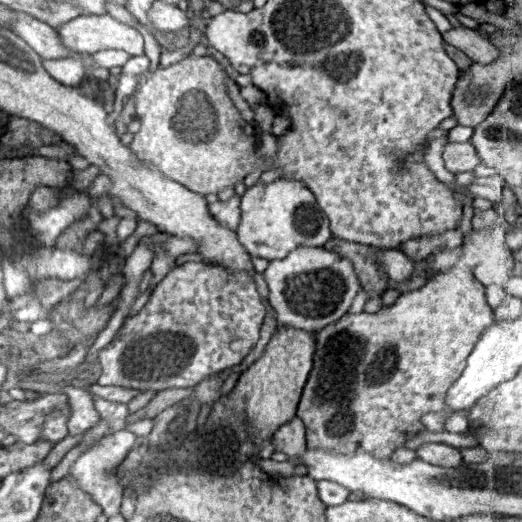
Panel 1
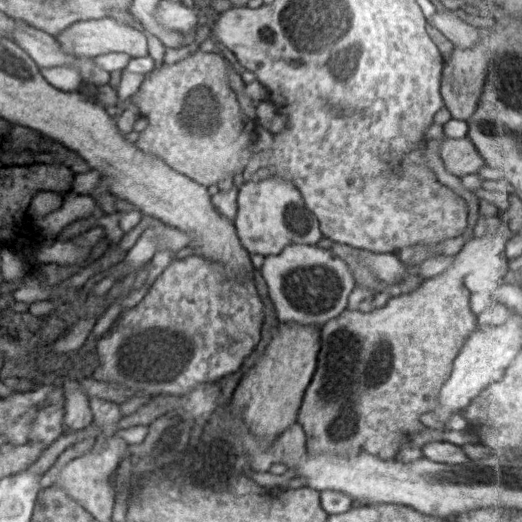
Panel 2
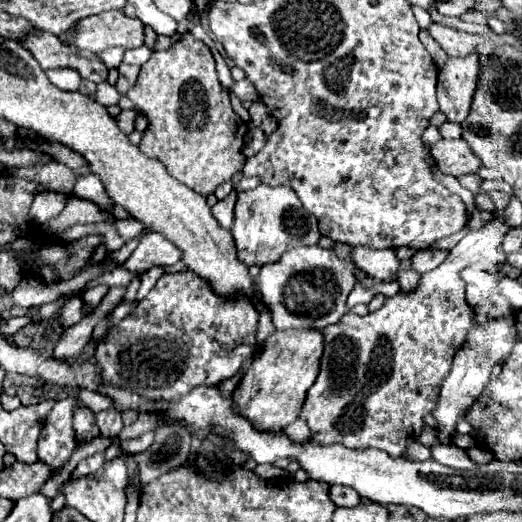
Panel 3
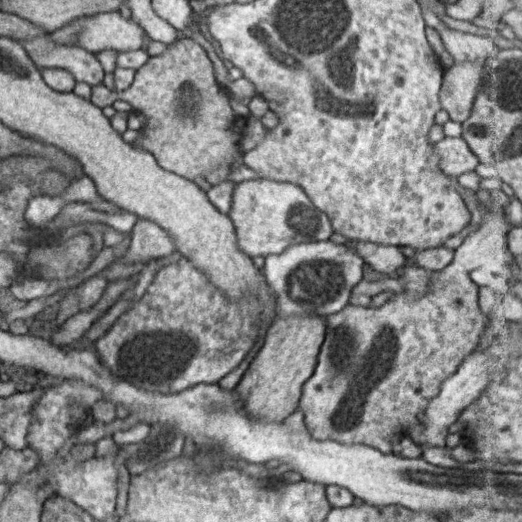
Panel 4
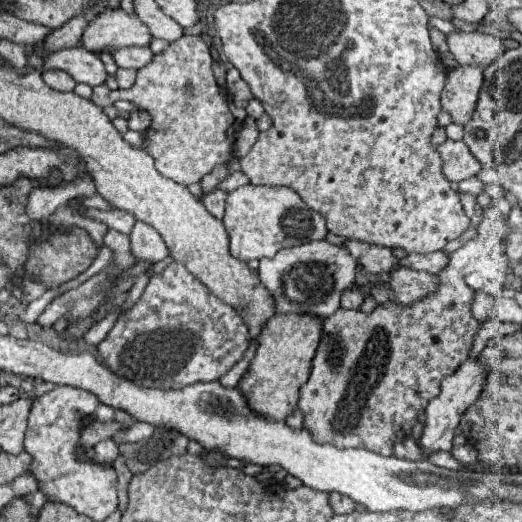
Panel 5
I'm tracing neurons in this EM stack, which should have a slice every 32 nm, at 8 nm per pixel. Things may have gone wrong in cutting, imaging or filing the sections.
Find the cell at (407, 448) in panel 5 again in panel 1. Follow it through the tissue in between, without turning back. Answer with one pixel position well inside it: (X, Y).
(402, 457)

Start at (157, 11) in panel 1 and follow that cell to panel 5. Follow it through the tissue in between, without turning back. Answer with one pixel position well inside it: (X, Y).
(180, 6)

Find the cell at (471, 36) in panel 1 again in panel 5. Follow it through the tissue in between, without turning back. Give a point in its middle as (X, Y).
(469, 49)

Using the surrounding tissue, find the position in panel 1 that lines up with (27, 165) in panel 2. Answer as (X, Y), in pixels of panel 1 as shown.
(26, 158)

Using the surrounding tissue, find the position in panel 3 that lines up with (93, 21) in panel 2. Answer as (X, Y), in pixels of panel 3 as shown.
(93, 17)

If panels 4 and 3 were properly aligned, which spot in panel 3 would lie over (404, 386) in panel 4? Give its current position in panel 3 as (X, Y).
(404, 388)

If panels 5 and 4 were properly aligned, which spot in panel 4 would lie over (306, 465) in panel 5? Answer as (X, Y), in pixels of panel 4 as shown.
(305, 460)

